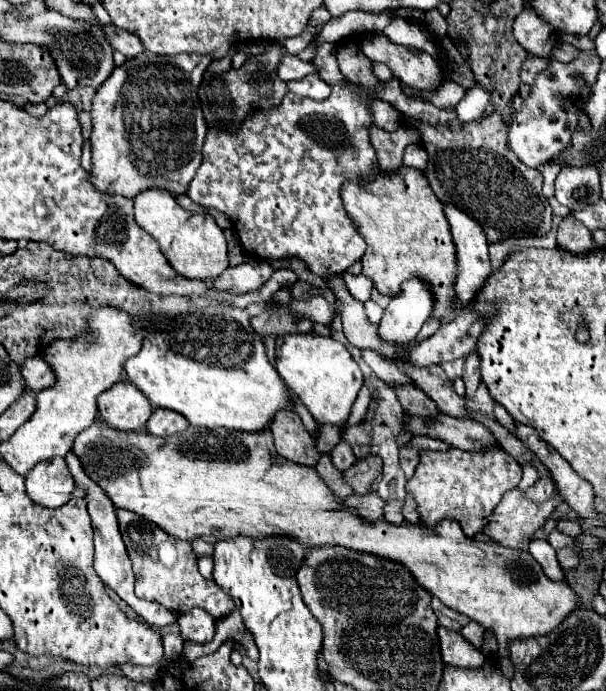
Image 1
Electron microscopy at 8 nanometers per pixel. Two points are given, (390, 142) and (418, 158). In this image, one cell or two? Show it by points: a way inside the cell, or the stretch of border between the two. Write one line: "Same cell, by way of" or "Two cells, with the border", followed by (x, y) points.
Two cells, with the border (403, 165), (402, 160), (404, 157), (405, 149), (409, 145), (412, 145), (417, 142)

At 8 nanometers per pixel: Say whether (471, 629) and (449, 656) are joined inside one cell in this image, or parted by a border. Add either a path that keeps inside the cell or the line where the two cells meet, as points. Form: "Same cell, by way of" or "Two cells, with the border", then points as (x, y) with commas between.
Two cells, with the border (461, 632), (461, 635), (472, 645), (472, 648), (482, 650)

